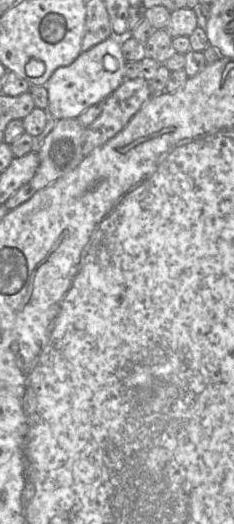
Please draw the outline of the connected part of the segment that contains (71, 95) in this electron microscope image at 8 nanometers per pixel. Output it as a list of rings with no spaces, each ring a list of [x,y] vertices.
[[[116,35],[81,52],[72,64],[57,68],[44,85],[48,91],[48,115],[56,120],[76,119],[89,107],[102,103],[126,80],[126,63]]]

